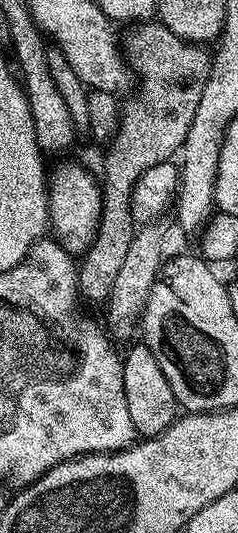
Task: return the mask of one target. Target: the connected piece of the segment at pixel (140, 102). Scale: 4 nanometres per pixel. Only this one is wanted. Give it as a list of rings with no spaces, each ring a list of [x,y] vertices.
[[[158,21],[139,29],[142,30],[127,43],[125,40],[124,54],[137,74],[138,71],[142,74],[143,95],[135,103],[125,104],[122,124],[108,145],[110,152],[102,163],[100,174],[102,219],[93,245],[81,256],[76,267],[79,296],[98,305],[105,304],[112,293],[116,273],[120,273],[120,265],[124,265],[124,257],[134,240],[136,224],[132,217],[130,191],[152,165],[173,160],[181,152],[192,117],[196,117],[200,105],[200,93],[204,93],[204,85],[210,76],[212,55],[205,46],[187,43]]]

